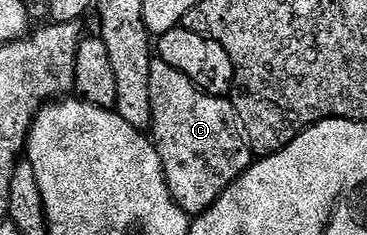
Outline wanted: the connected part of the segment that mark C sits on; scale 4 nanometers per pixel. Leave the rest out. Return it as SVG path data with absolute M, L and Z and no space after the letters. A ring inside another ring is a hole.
M151 60L152 121L149 132L164 167L172 199L191 215L201 215L252 164L250 143L238 123L233 100L201 93L180 71L168 63Z

